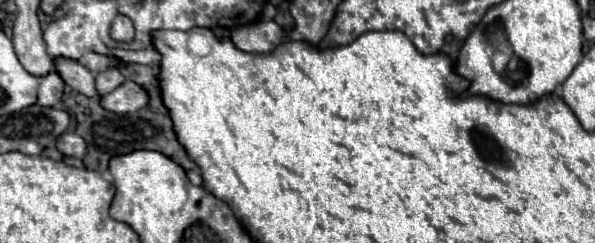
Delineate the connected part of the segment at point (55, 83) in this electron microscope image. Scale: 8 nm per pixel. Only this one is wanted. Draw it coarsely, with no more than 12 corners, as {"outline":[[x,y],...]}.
{"outline":[[56,71],[40,79],[38,105],[54,107],[62,99]]}

